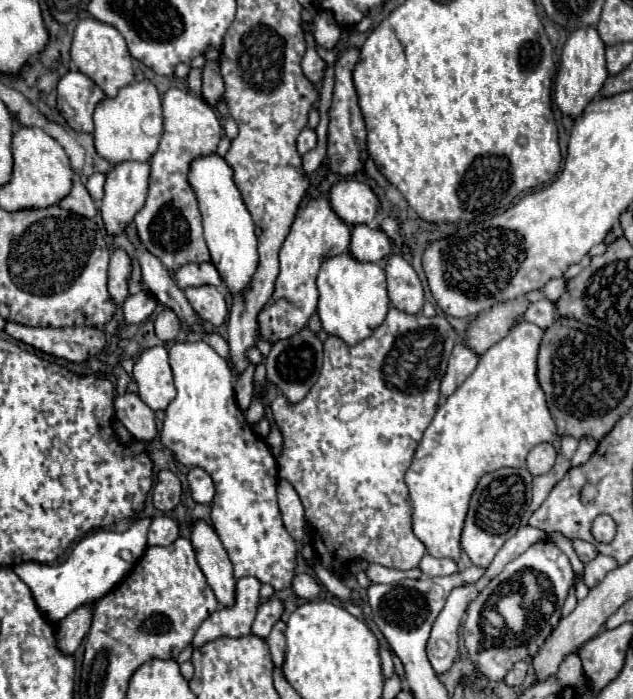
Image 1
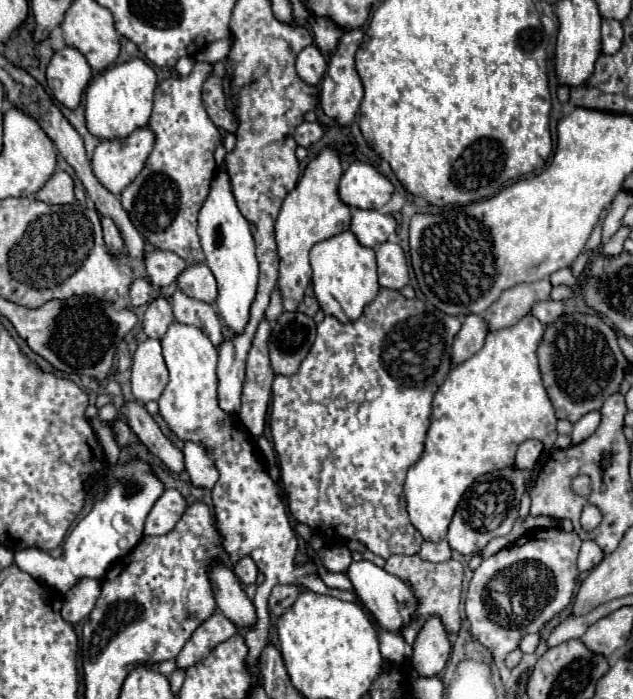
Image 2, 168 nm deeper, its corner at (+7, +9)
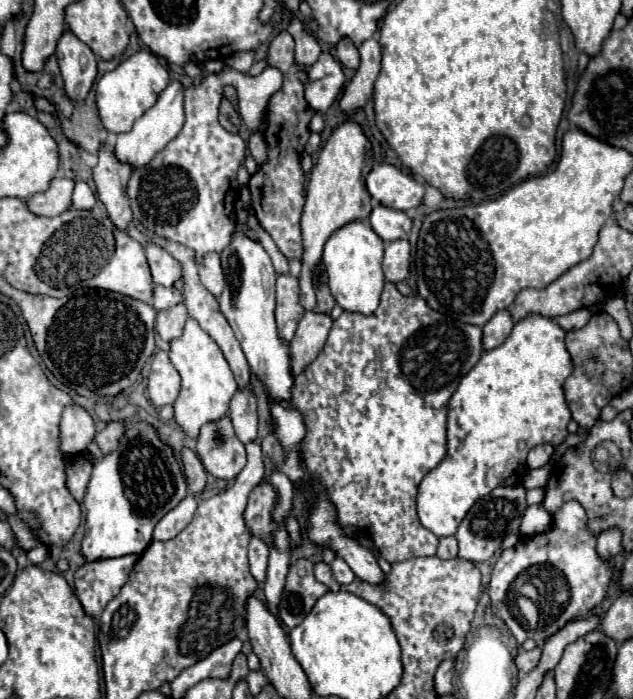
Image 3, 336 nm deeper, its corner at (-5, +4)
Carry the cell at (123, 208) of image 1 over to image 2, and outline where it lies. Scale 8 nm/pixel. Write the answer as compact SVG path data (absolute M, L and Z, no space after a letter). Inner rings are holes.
M150 125L134 129L124 139L104 139L94 151L92 167L100 183L120 195L128 183L142 171L154 147L154 133Z

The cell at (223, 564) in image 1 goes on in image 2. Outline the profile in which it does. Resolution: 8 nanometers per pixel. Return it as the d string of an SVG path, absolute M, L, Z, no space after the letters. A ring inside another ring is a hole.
M214 565L210 571L216 605L236 627L254 627L258 617L254 603L248 599L238 577L224 565Z

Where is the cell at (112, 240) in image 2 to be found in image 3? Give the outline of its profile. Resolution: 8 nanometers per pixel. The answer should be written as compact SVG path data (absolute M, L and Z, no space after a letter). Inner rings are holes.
M102 146L94 168L94 182L98 196L118 230L126 230L132 224L132 210L126 196L126 182L130 174L130 166L118 162L114 152L108 146Z

